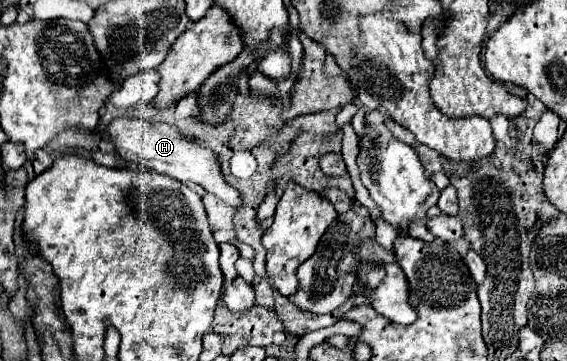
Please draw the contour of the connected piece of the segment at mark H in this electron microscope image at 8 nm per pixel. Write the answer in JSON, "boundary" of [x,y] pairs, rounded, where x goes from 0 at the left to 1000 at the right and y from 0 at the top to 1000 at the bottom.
{"boundary":[[[206,324],[189,346],[189,380],[203,402],[203,418],[213,440],[242,446],[242,452],[256,457],[259,468],[298,485],[298,490],[305,490],[319,507],[337,501],[337,507],[358,518],[365,535],[390,551],[393,562],[400,562],[407,573],[425,573],[425,562],[429,562],[425,535],[393,496],[390,463],[386,463],[386,446],[383,446],[379,424],[372,413],[365,413],[358,402],[347,402],[337,385],[330,385],[309,346],[263,341],[256,330]]]}

